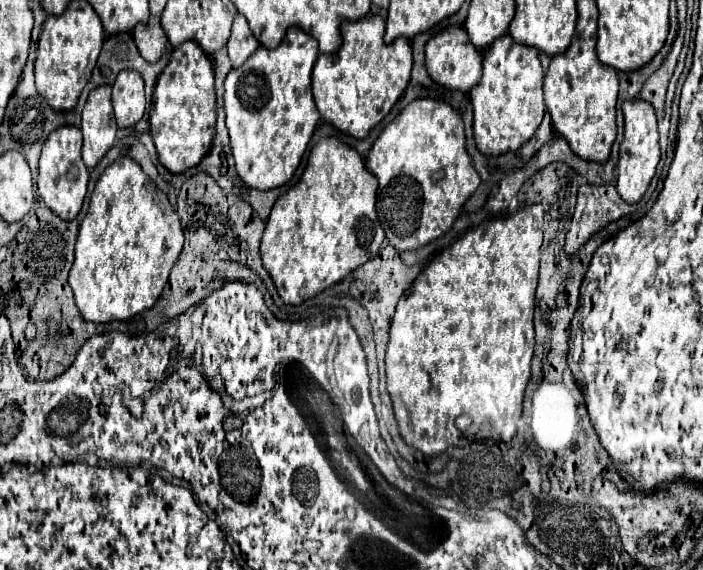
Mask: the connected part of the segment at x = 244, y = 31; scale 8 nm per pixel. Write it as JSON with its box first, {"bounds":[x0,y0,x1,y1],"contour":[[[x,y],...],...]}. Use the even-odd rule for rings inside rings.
{"bounds":[228,15,260,67],"contour":[[[238,15],[232,25],[232,37],[228,41],[228,55],[232,61],[232,67],[240,67],[256,49],[260,47],[258,39],[252,35],[248,21]]]}

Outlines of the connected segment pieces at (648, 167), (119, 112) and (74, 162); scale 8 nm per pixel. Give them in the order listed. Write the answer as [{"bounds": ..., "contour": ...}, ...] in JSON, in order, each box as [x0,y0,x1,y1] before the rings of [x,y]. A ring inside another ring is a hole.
[{"bounds":[616,99,660,203],"contour":[[[632,99],[624,101],[622,105],[626,127],[624,127],[624,139],[620,143],[620,157],[618,157],[618,181],[616,189],[622,195],[626,203],[636,203],[646,193],[654,173],[656,165],[660,161],[660,145],[658,145],[658,127],[656,127],[656,113],[648,101]]]},{"bounds":[112,71,146,127],"contour":[[[120,71],[112,85],[112,105],[118,127],[136,125],[146,111],[144,81],[138,71]]]},{"bounds":[38,127,88,219],"contour":[[[62,127],[50,133],[48,141],[42,147],[40,155],[40,171],[38,171],[38,193],[42,201],[52,209],[54,215],[60,219],[74,219],[80,209],[86,195],[86,183],[88,183],[88,169],[80,155],[82,149],[82,133],[78,127]]]}]

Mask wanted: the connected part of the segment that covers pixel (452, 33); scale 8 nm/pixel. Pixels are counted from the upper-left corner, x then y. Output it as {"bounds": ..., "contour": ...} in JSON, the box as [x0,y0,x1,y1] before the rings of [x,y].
{"bounds":[426,27,482,91],"contour":[[[448,27],[434,35],[426,43],[426,69],[428,75],[432,77],[434,83],[448,87],[448,89],[458,89],[458,91],[470,91],[472,85],[476,85],[482,77],[480,69],[482,55],[480,51],[470,43],[468,33],[462,27]]]}

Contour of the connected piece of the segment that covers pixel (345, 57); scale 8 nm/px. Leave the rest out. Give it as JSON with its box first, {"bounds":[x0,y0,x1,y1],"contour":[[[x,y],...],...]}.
{"bounds":[312,15,412,137],"contour":[[[366,15],[358,21],[342,25],[344,43],[336,53],[318,55],[312,69],[312,91],[316,107],[324,121],[336,129],[366,137],[402,97],[412,71],[412,49],[408,39],[400,37],[394,43],[384,43],[384,21],[378,15]]]}

